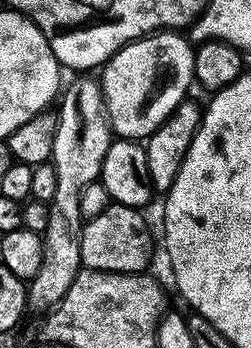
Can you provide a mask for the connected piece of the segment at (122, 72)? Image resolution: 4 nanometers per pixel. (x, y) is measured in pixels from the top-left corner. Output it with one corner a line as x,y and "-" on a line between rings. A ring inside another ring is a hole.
169,28
155,34
145,34
135,42
128,42
102,67
104,99
108,104
108,114
112,118
112,129
124,140
147,140
161,124
178,108
178,104
189,97
188,89
194,86
196,73
196,51
193,43
183,33

